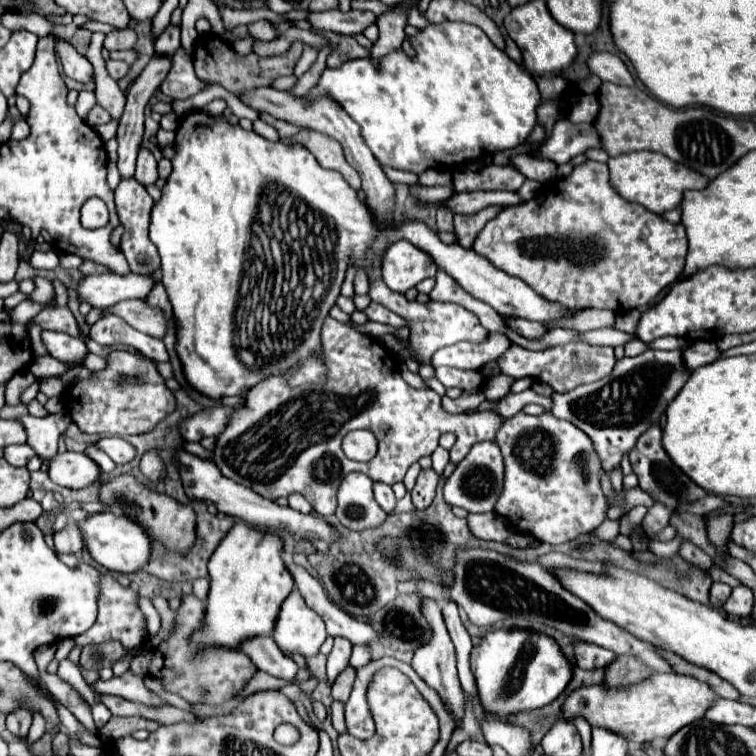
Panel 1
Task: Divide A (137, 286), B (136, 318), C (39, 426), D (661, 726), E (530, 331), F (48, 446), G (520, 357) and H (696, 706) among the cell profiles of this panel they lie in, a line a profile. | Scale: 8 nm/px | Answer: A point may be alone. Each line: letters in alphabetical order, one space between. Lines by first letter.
A
B
C F
D H
E
G

